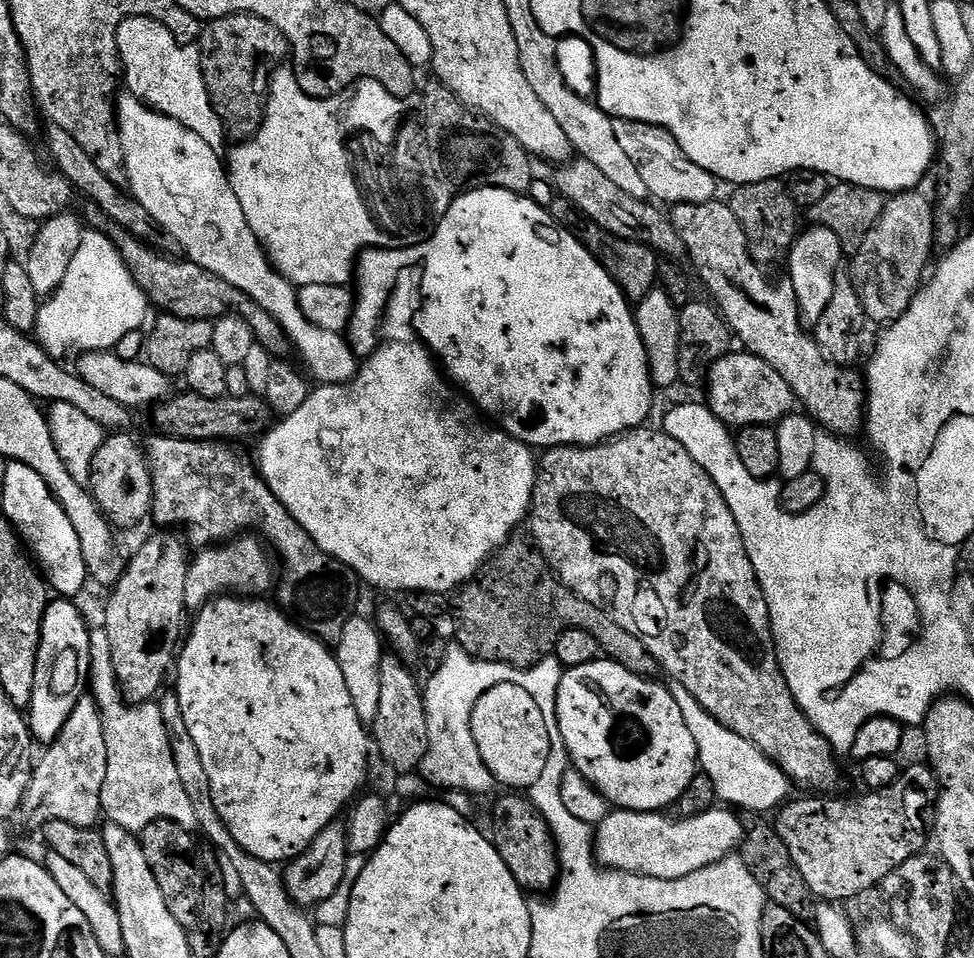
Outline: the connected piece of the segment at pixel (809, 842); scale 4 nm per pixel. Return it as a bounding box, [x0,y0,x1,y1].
[775,763,940,902]

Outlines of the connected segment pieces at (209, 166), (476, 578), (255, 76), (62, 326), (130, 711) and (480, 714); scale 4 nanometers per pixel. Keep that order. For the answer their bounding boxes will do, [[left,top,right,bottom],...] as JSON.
[[116,90,358,384],[450,535,661,678],[198,14,289,142],[35,230,150,358],[88,626,196,834],[472,686,550,792]]

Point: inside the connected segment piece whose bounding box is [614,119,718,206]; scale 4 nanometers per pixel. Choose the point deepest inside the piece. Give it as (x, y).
(669, 175)

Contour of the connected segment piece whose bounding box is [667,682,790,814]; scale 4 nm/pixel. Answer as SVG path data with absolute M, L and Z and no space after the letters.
M672 682L667 687L674 702L678 702L678 710L682 710L682 719L685 720L690 734L694 734L699 767L703 775L708 776L710 782L714 782L717 797L733 809L749 808L752 814L764 814L760 812L768 811L771 813L779 809L790 796L788 793L790 781L787 774L773 760L758 751L753 744L746 742L746 738L726 730L726 726L717 722L700 705L698 698L694 698L694 694L686 690L686 686Z

